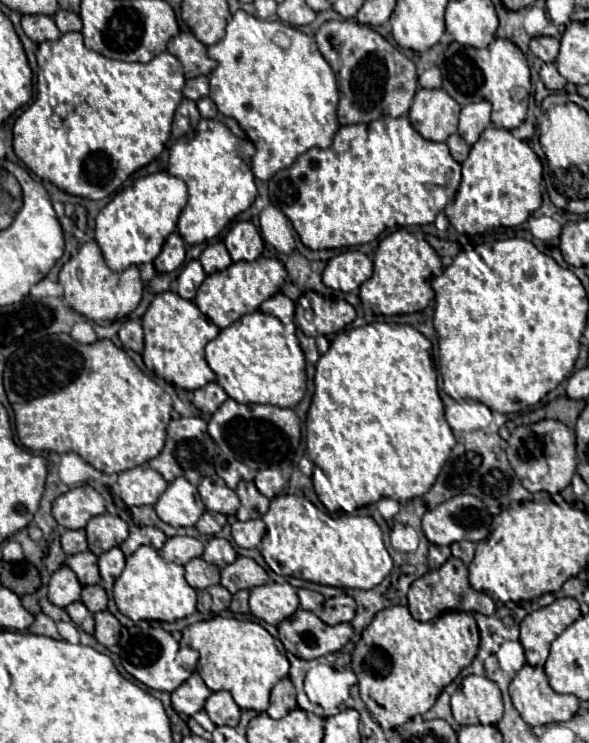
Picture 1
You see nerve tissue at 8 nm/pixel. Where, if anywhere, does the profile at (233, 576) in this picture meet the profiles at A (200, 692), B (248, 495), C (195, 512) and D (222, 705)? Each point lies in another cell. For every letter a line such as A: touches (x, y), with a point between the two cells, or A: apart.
A: apart
B: apart
C: apart
D: apart

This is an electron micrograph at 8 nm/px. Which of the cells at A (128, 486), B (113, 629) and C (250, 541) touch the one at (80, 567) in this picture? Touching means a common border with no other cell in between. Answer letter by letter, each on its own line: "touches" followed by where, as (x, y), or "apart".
A: apart
B: apart
C: apart

